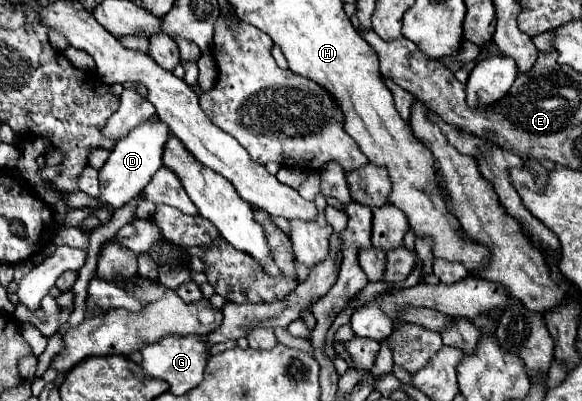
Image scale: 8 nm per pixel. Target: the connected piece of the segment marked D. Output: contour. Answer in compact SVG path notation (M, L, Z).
M151 119L151 121L145 121L139 127L135 127L125 139L117 141L107 163L99 169L101 193L99 193L97 201L103 207L121 209L143 191L143 187L153 177L153 173L163 165L161 151L163 151L167 135L169 135L169 127L165 127L165 123L159 123L159 119Z

